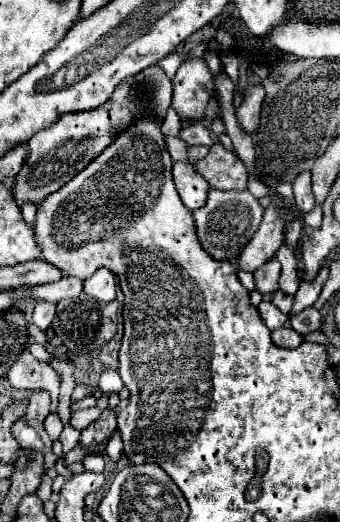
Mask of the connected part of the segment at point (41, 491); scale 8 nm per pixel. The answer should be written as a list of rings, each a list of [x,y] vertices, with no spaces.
[[[45,472],[45,475],[43,475],[42,477],[41,485],[39,486],[39,489],[36,491],[36,495],[43,502],[48,501],[52,495],[51,487],[52,487],[52,479]]]

